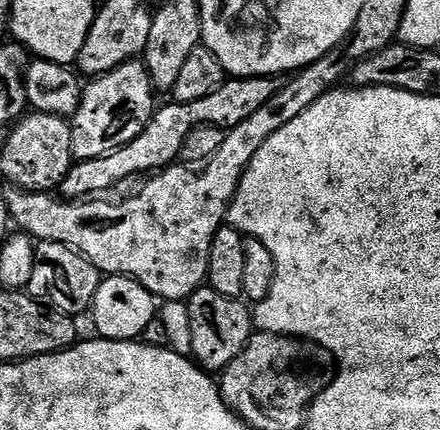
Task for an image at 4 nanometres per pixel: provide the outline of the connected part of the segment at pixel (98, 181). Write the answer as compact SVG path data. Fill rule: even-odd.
M277 76L230 77L219 89L211 92L211 96L203 96L203 100L166 101L166 106L158 105L154 109L153 117L149 119L144 132L135 140L128 142L121 150L111 152L102 158L77 162L73 165L61 182L60 193L69 200L85 200L90 196L104 195L109 192L105 190L135 177L136 174L145 176L150 172L160 172L180 159L183 140L187 140L187 132L200 126L214 126L227 131L235 128L235 124L243 124L243 120L248 120L262 104L267 104L267 100L271 100L271 96L275 96L275 92L279 92L282 84L282 79Z

